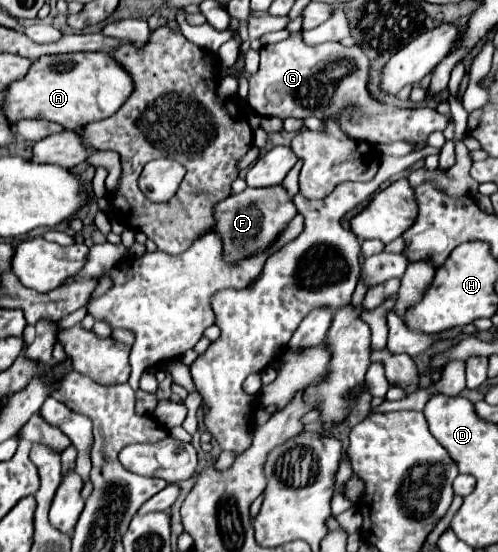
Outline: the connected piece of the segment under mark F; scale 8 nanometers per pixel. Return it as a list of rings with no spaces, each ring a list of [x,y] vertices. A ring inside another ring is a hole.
[[[281,186],[245,188],[241,194],[231,194],[229,198],[217,202],[213,208],[213,232],[219,234],[223,242],[223,260],[229,266],[237,266],[245,258],[267,252],[295,214],[297,210]]]

